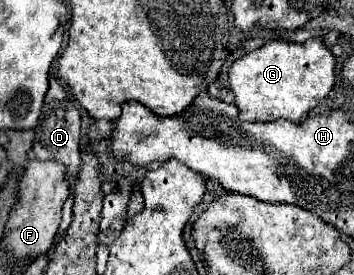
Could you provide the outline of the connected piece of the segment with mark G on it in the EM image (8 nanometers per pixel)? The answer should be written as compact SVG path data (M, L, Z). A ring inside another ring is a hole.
M310 38L304 44L288 42L288 40L272 40L262 44L258 50L252 50L238 58L230 68L230 90L234 92L234 106L238 108L240 122L272 122L278 118L300 122L308 116L308 112L324 98L334 86L334 66L336 58L324 46L322 38Z

